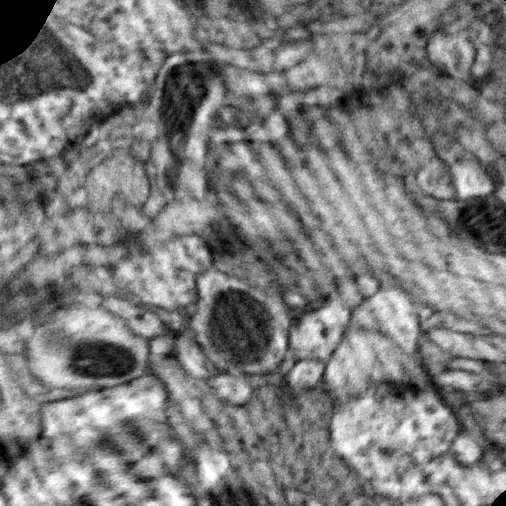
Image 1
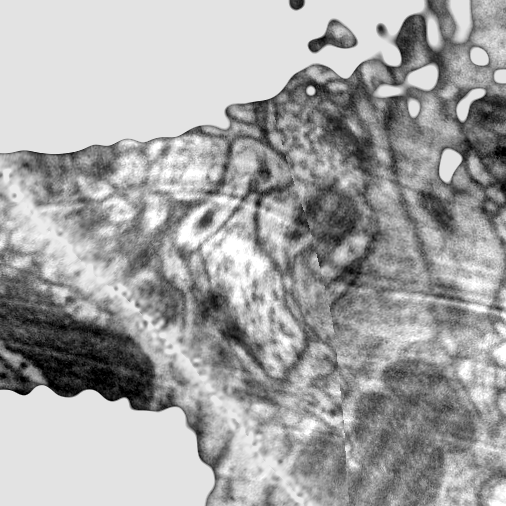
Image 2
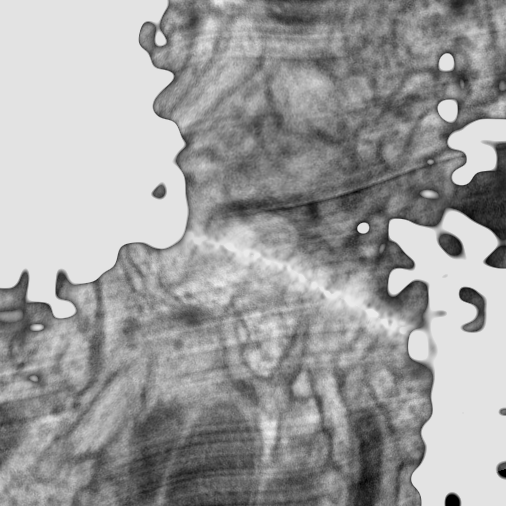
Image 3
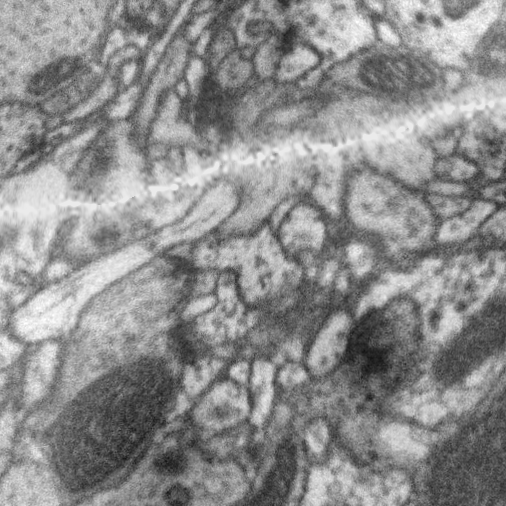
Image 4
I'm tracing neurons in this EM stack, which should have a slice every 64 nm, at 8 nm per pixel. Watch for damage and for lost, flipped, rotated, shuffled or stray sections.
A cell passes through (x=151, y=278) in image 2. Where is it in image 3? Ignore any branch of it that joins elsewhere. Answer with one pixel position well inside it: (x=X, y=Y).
(x=357, y=287)

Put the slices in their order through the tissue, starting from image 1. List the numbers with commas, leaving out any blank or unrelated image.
1, 4, 3, 2

